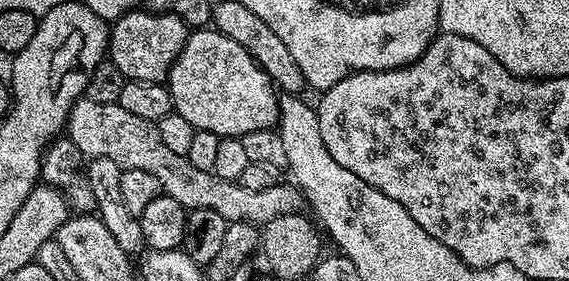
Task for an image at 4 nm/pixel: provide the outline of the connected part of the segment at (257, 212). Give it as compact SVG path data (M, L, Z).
M82 97L68 115L66 135L72 138L71 146L88 159L109 159L125 171L142 169L158 177L163 194L174 197L174 201L181 203L185 209L214 209L214 213L219 213L229 223L246 221L263 225L274 217L297 210L302 203L299 190L288 181L278 182L270 189L255 191L246 189L238 181L194 169L187 155L179 155L162 145L162 137L155 123L134 117L134 113L126 113L119 103L99 103Z

